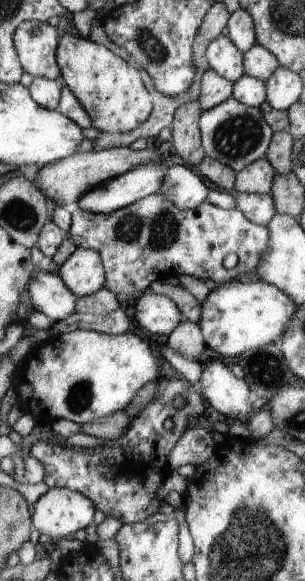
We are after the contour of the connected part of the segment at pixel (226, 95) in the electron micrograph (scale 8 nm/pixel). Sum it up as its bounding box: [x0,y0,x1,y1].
[198,69,234,111]

